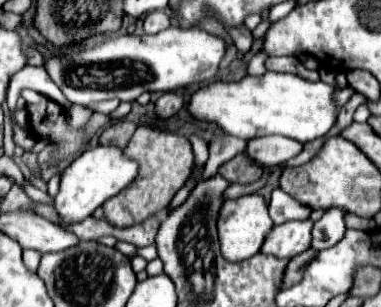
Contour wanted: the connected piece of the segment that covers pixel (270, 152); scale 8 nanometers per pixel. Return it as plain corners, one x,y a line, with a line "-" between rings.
270,135
260,139
250,139
246,151
250,153
250,157
254,157
254,161
258,161
264,167
270,167
270,165
282,165
284,161
300,155
304,151
304,145
288,137

